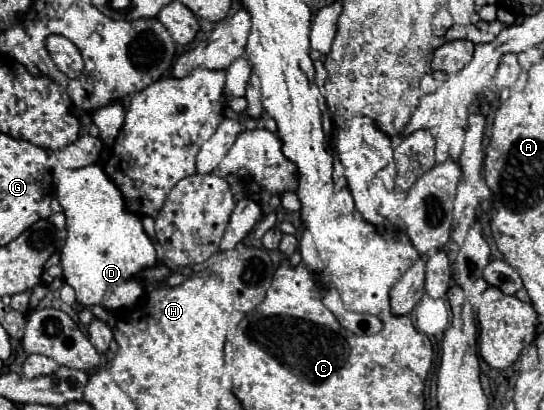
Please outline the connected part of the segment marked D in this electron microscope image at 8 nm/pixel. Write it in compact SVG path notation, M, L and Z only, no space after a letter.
M98 164L60 170L56 198L64 208L68 232L60 252L60 264L64 268L64 280L76 290L78 302L82 306L100 304L108 310L130 306L142 294L138 274L156 264L156 250L142 228L140 216L126 208L120 190Z

